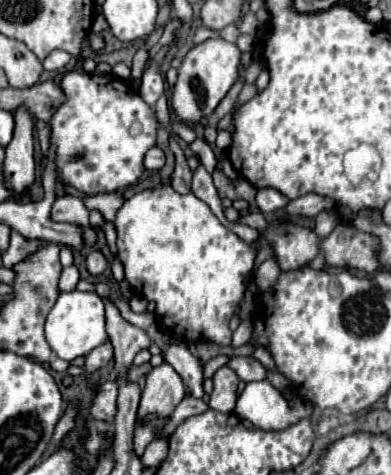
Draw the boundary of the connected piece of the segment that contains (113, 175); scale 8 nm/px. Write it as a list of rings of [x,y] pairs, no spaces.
[[[68,71],[60,81],[58,87],[64,93],[64,103],[54,111],[52,119],[48,121],[50,127],[50,143],[56,147],[56,175],[58,179],[74,187],[84,195],[98,195],[98,193],[114,193],[124,189],[142,175],[144,171],[144,155],[148,149],[156,145],[156,129],[158,121],[154,117],[152,107],[120,77],[114,73],[78,73]]]

